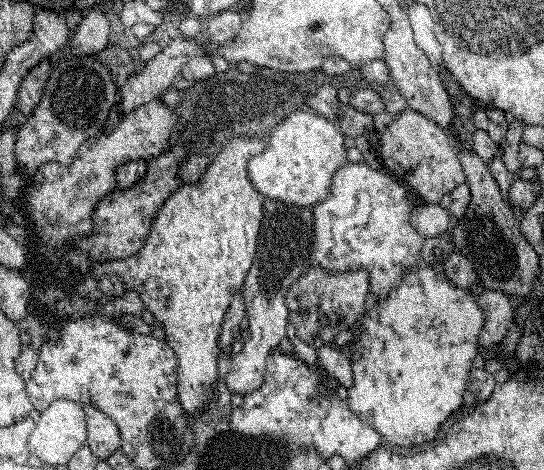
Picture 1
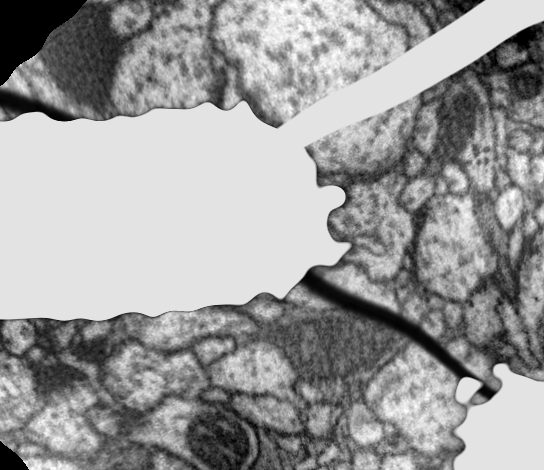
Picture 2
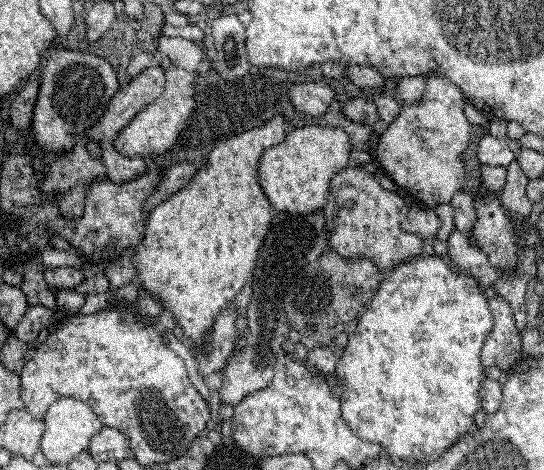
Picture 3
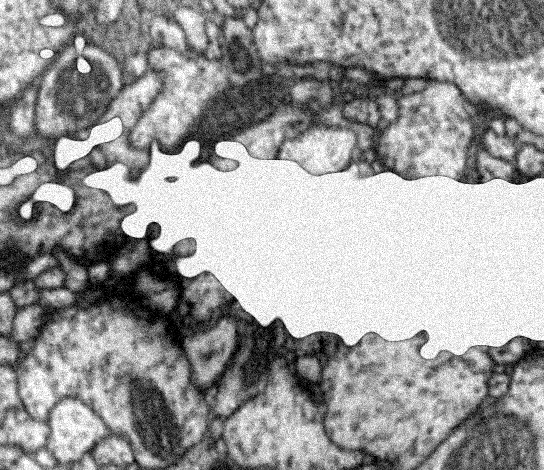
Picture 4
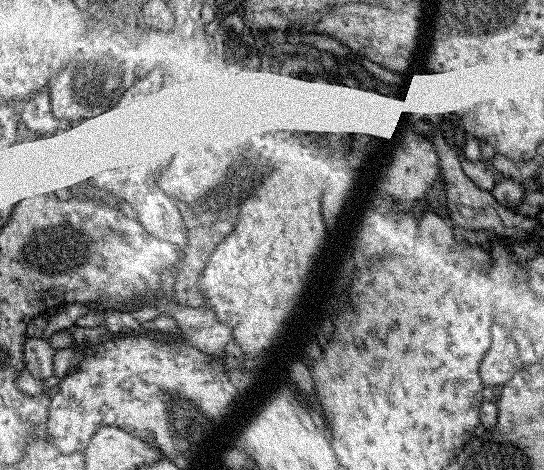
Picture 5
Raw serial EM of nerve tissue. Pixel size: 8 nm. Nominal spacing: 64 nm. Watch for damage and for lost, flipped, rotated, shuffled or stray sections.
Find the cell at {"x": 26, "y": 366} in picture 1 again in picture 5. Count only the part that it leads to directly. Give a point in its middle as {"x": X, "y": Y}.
{"x": 28, "y": 385}

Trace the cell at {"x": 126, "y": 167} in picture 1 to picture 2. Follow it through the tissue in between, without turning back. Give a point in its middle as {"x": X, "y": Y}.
{"x": 209, "y": 349}

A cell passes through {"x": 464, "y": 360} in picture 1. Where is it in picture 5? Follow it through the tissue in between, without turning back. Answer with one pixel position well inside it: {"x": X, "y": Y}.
{"x": 405, "y": 404}

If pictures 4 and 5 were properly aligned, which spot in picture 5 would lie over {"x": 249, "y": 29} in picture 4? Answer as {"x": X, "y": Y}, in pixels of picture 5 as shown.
{"x": 239, "y": 7}

